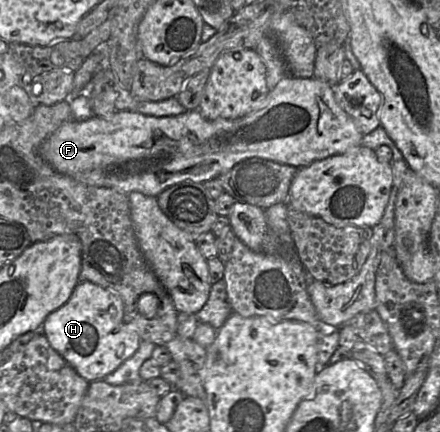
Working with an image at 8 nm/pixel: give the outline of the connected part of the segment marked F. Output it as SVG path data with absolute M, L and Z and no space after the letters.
M314 76L305 79L299 77L286 77L279 81L279 83L269 91L267 96L267 106L240 118L217 118L215 120L208 120L204 118L198 110L187 110L182 114L167 117L147 116L137 111L129 110L117 111L113 116L108 118L93 116L92 118L84 121L74 119L64 123L43 143L41 148L41 155L45 161L48 162L56 171L70 176L84 184L90 186L113 188L117 191L123 192L126 195L137 191L147 196L157 197L166 188L185 180L203 183L209 179L217 178L221 173L228 171L235 164L253 157L292 165L298 169L306 167L315 161L319 161L336 154L342 154L351 148L360 146L362 137L363 134L358 130L352 118L336 101L334 95L334 86L329 86Z

